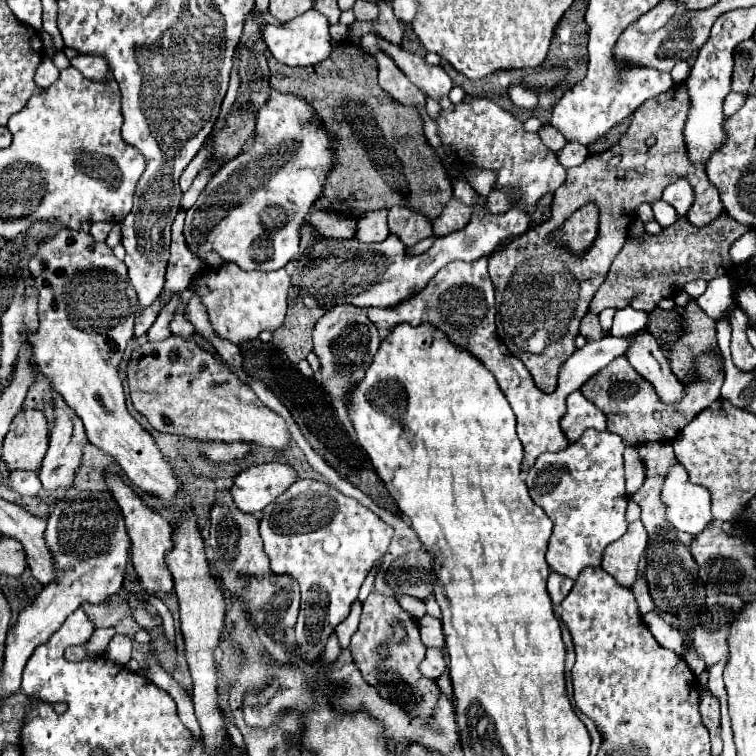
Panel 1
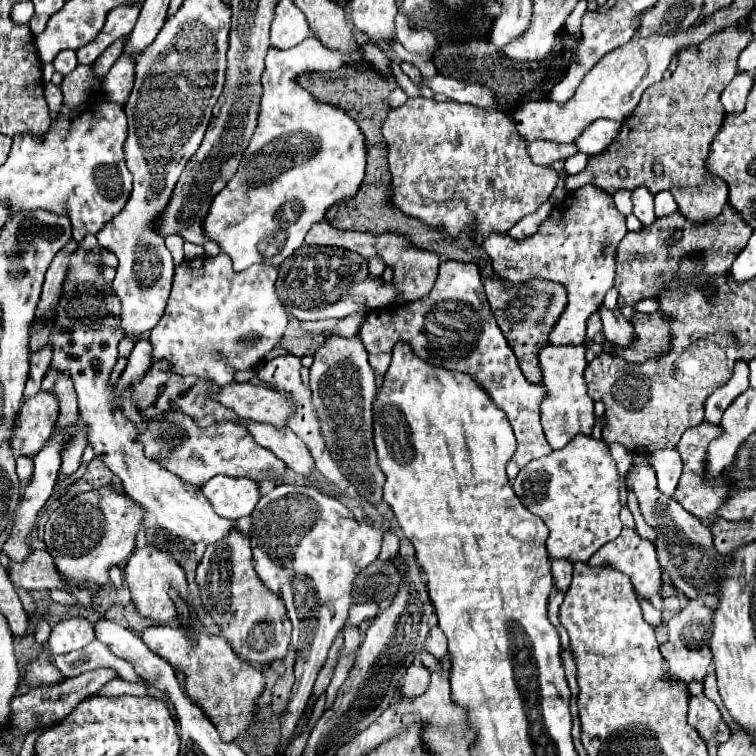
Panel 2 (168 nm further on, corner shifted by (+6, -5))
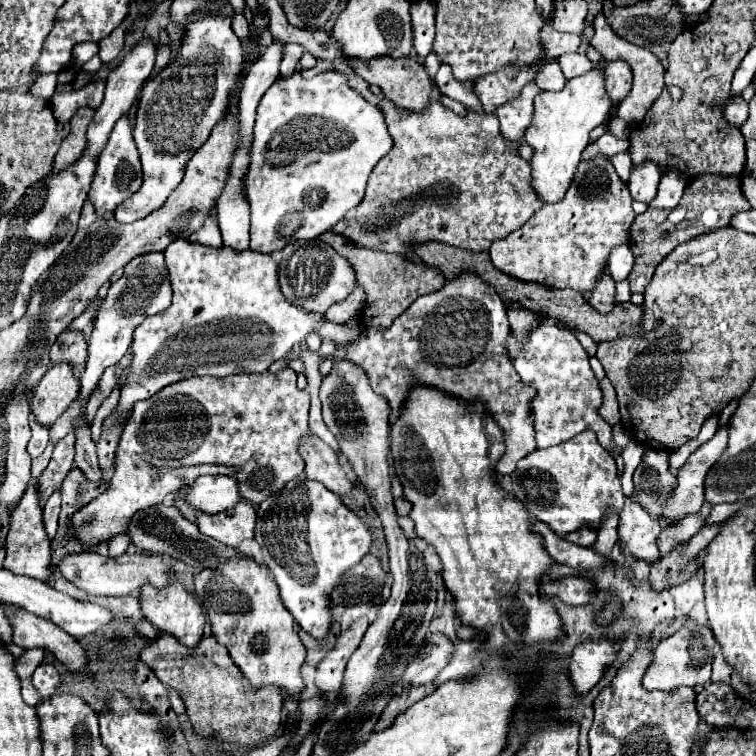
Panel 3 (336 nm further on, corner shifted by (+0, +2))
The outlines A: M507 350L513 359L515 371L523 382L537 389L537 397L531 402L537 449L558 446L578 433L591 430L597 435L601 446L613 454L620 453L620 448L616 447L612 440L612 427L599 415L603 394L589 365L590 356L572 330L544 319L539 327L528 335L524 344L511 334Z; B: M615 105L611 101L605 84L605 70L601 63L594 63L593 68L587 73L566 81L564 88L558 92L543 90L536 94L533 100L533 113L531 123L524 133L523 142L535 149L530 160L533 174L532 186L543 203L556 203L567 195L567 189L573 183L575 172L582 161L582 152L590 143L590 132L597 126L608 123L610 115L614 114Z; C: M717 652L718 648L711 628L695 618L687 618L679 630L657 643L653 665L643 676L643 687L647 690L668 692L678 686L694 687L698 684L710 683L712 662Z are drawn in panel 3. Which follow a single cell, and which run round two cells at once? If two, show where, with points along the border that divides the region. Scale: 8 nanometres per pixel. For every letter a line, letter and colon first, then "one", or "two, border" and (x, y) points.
A: one
B: one
C: one

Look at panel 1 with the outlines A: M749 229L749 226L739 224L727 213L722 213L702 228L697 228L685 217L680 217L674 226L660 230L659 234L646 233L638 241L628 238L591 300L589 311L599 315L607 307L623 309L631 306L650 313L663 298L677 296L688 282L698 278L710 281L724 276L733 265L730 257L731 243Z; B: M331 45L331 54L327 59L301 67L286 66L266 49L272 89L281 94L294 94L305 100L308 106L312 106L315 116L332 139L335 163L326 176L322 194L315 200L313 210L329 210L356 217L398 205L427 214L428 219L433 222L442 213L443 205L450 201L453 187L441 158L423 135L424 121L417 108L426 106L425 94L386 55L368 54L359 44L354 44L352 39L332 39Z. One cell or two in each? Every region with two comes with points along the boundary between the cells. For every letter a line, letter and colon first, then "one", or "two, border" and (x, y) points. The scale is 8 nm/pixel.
A: one
B: two, border (374, 55), (373, 57), (378, 66), (377, 83), (395, 100), (416, 109)

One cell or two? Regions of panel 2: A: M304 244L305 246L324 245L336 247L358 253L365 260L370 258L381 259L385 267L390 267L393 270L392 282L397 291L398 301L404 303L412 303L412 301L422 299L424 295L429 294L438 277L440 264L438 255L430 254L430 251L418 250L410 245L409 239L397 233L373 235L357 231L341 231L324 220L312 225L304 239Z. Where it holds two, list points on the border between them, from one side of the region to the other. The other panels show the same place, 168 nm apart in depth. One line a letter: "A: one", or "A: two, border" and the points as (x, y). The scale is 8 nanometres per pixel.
A: one

